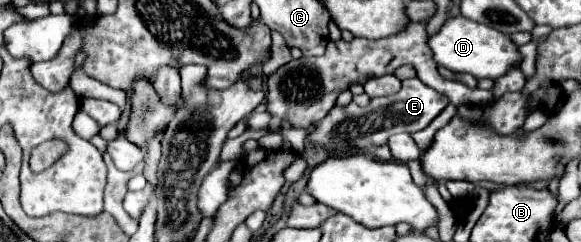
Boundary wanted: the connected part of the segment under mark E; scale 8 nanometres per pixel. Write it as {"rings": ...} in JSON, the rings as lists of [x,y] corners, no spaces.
{"rings":[[[418,77],[406,79],[396,95],[372,99],[368,107],[358,107],[356,103],[350,103],[346,107],[334,107],[308,139],[314,145],[322,145],[330,155],[346,155],[346,145],[356,151],[362,149],[364,153],[368,151],[368,147],[380,147],[388,143],[388,137],[394,133],[416,133],[424,129],[446,105],[448,99],[442,93],[436,93],[432,87],[424,85]]]}

